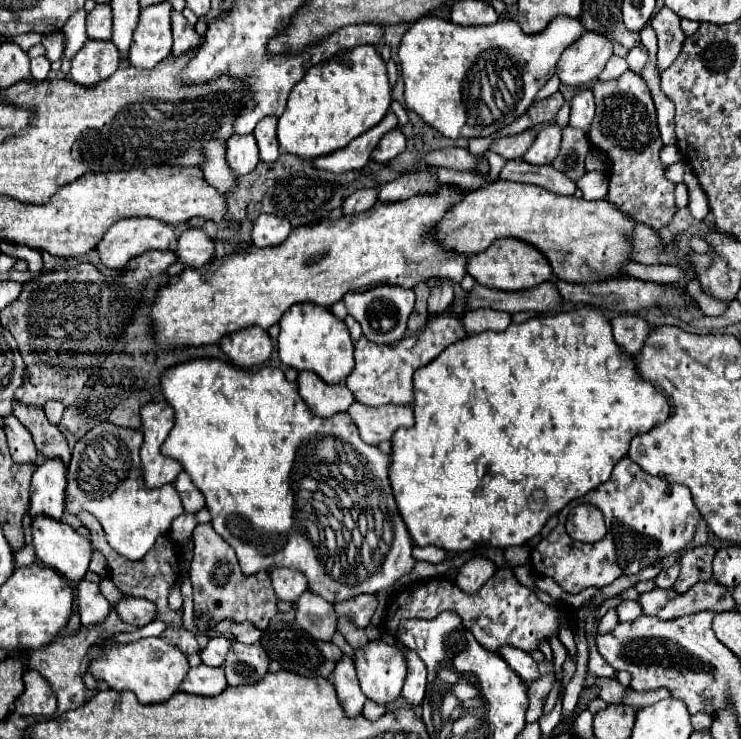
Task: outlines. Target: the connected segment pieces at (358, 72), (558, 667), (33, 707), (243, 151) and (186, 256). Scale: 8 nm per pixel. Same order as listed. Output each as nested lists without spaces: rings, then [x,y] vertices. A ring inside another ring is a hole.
[[[373,45],[337,51],[335,57],[311,67],[291,89],[285,113],[279,117],[281,149],[301,159],[317,159],[347,147],[355,137],[375,127],[391,105],[385,61]]]
[[[552,636],[549,640],[549,643],[553,652],[555,678],[557,680],[563,680],[564,675],[562,666],[567,657],[567,650],[559,640],[558,636]]]
[[[25,671],[25,691],[15,699],[15,711],[19,715],[51,715],[57,709],[55,693],[51,685],[37,671]]]
[[[251,133],[249,135],[233,135],[227,141],[227,161],[233,169],[233,173],[237,173],[239,177],[251,173],[259,161],[255,137]]]
[[[187,229],[177,241],[177,257],[183,265],[199,269],[213,259],[213,253],[215,253],[215,243],[201,229]]]

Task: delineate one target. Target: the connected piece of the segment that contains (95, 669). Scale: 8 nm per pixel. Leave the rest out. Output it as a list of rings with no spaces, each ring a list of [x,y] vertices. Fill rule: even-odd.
[[[113,637],[99,643],[101,655],[89,665],[97,681],[105,681],[115,691],[133,691],[141,703],[163,703],[177,689],[189,671],[187,657],[161,637],[147,637],[135,643],[119,643]]]

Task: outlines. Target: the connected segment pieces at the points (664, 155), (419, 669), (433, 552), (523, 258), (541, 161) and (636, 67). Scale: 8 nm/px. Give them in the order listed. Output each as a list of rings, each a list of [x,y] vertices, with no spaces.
[[[665,145],[665,147],[661,149],[661,161],[663,161],[665,165],[673,165],[673,163],[681,161],[681,155],[679,155],[677,145]]]
[[[407,649],[407,679],[403,683],[403,697],[409,705],[419,705],[423,701],[427,687],[427,669],[419,655]]]
[[[413,547],[413,553],[415,555],[415,561],[427,561],[427,563],[441,563],[445,559],[445,549],[439,549],[439,547]]]
[[[497,239],[489,249],[471,255],[467,261],[467,273],[485,287],[501,289],[501,291],[519,291],[519,289],[529,289],[535,285],[541,285],[553,277],[549,261],[531,247],[529,243],[521,243],[519,239]]]
[[[555,123],[545,125],[539,131],[535,143],[527,149],[527,153],[521,159],[531,165],[549,165],[559,155],[559,145],[561,145],[561,127]]]
[[[637,43],[633,49],[629,49],[627,63],[629,63],[629,69],[635,71],[635,73],[639,73],[645,67],[645,63],[647,63],[647,51],[645,51],[645,47],[641,43]]]

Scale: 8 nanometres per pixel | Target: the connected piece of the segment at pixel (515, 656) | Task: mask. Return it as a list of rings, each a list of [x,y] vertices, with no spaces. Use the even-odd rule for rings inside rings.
[[[499,647],[499,655],[509,663],[509,667],[519,673],[519,677],[529,683],[529,681],[537,681],[541,675],[537,671],[537,663],[533,661],[533,657],[525,651],[519,651],[515,647]]]

